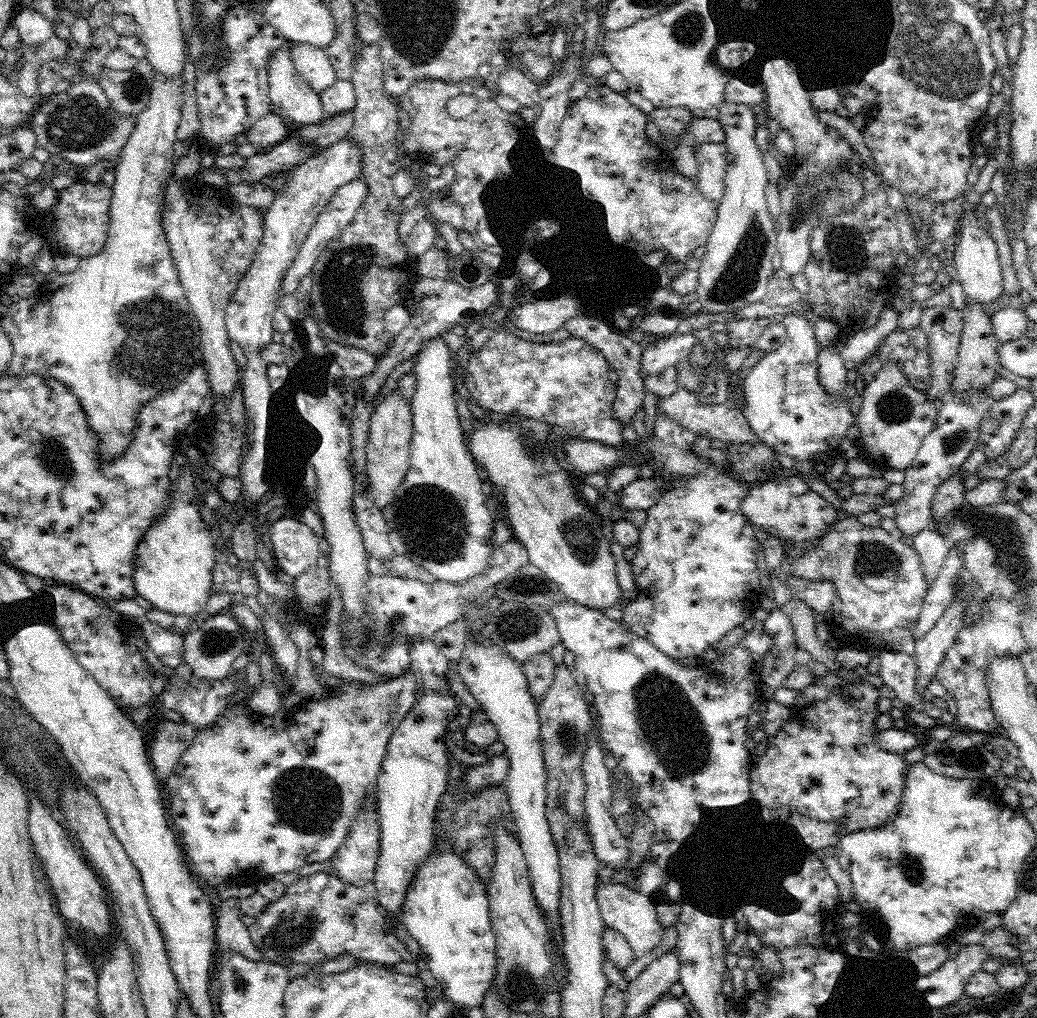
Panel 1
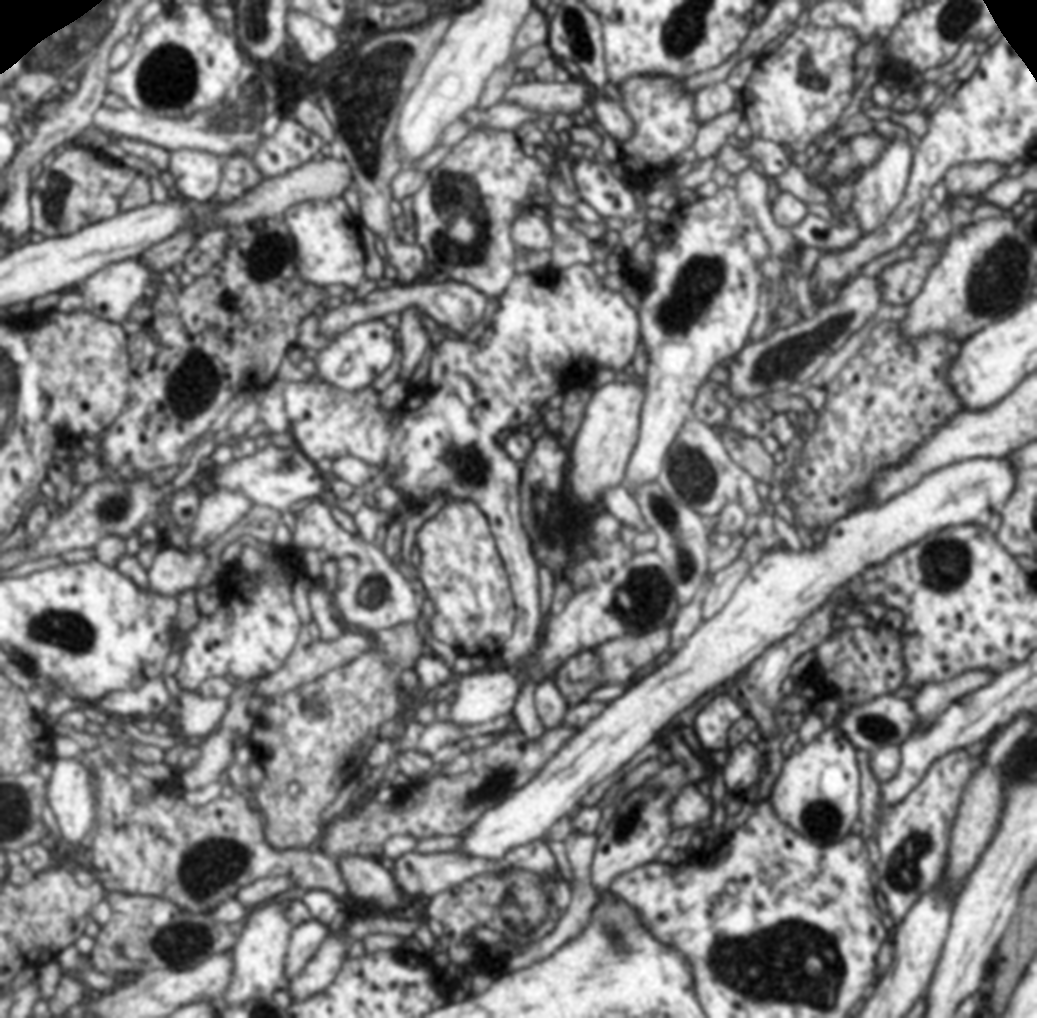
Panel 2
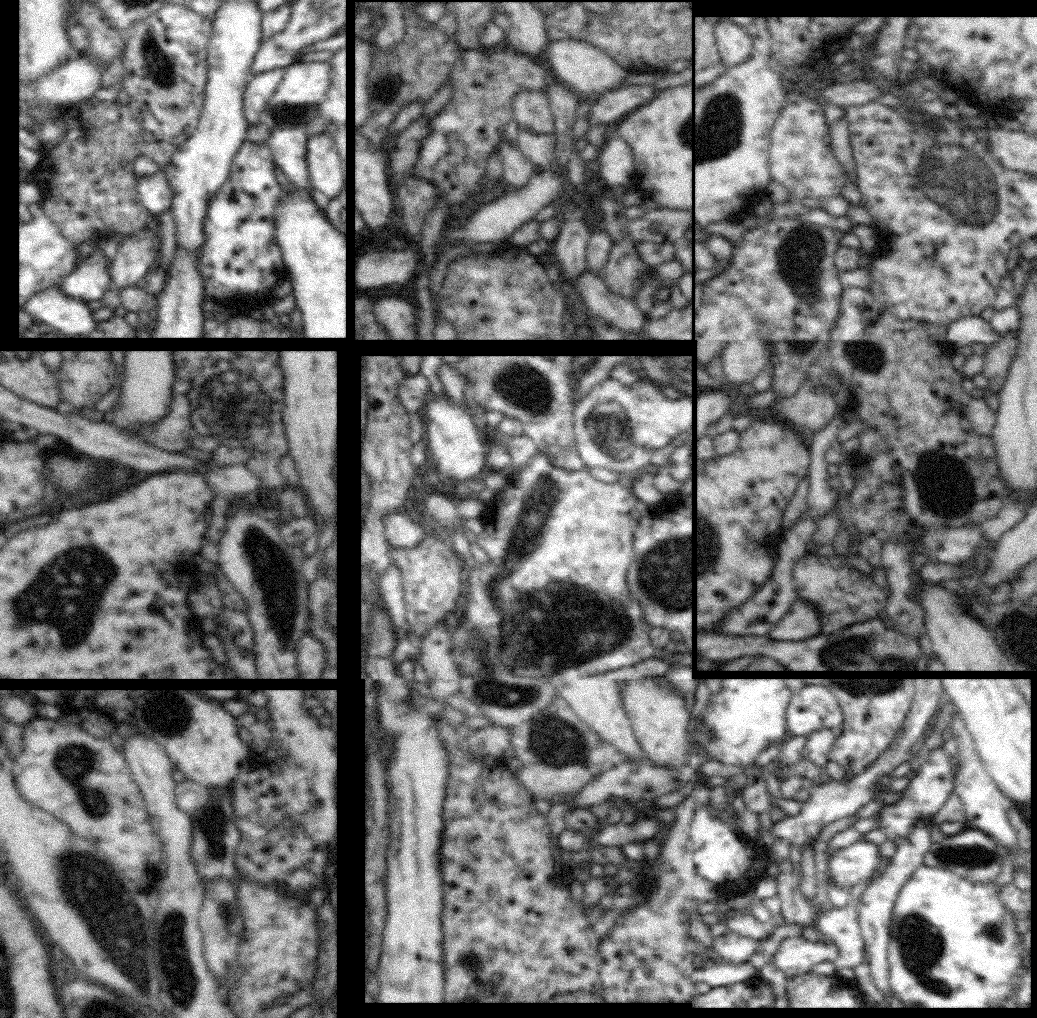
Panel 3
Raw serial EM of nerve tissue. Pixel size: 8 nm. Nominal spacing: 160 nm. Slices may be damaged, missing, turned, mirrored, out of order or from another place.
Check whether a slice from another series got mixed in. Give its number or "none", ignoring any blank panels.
none

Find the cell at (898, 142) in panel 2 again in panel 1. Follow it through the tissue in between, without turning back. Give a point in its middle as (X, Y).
(635, 917)

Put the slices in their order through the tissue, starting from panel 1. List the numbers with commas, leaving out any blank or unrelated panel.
1, 2, 3

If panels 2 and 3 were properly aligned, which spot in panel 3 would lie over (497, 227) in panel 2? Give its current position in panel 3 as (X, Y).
(847, 692)

